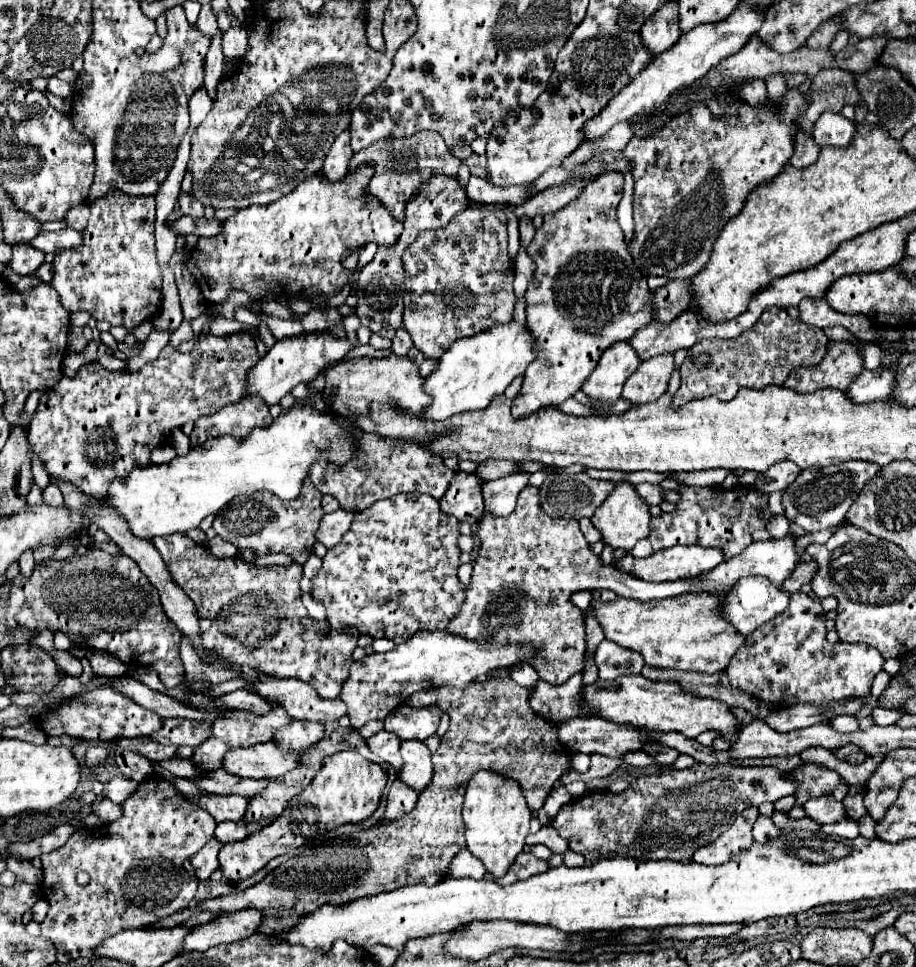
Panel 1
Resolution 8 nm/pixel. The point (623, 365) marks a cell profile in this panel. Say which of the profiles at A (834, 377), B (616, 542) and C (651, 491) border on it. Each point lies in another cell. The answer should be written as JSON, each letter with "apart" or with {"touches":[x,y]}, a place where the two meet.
{"A":"apart","B":"apart","C":"apart"}

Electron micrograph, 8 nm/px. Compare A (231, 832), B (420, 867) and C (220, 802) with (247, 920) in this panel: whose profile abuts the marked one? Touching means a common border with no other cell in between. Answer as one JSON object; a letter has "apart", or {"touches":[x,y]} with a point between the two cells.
{"A":"apart","B":{"touches":[246,908]},"C":"apart"}

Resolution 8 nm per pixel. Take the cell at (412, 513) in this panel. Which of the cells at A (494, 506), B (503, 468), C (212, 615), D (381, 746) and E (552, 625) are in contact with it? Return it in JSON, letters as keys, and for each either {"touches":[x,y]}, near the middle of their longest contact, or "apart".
{"A":"apart","B":"apart","C":{"touches":[343,630]},"D":"apart","E":{"touches":[459,609]}}

